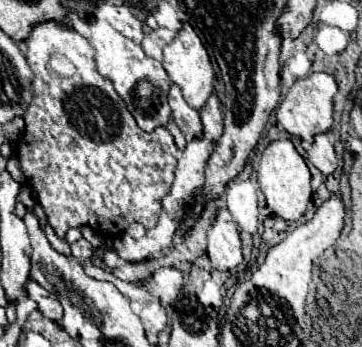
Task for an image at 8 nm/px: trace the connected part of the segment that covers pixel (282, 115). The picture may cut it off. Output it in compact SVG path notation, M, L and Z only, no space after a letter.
M313 72L311 76L297 80L289 88L287 96L281 100L281 104L275 110L279 124L291 136L301 138L303 142L313 142L315 134L327 132L333 124L331 114L333 114L333 96L335 96L335 92L337 92L337 84L333 80L333 76L327 74L327 72Z

